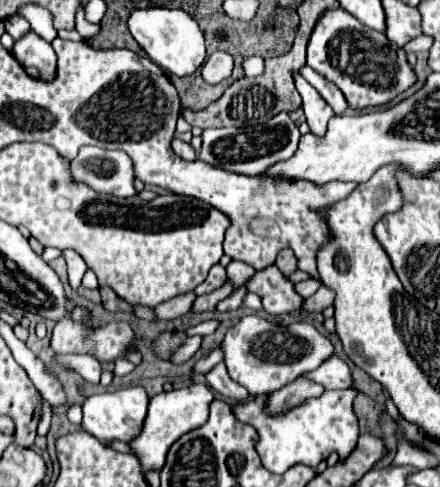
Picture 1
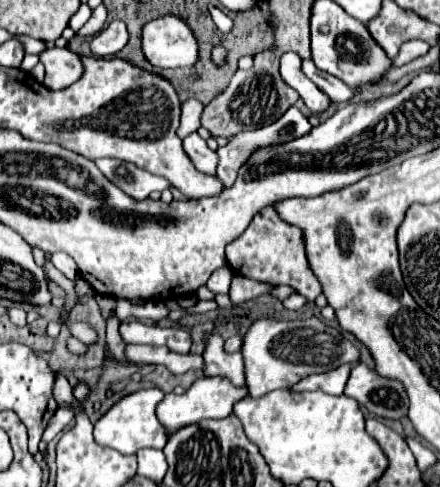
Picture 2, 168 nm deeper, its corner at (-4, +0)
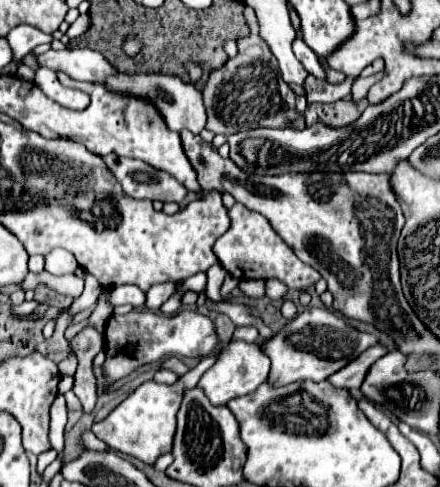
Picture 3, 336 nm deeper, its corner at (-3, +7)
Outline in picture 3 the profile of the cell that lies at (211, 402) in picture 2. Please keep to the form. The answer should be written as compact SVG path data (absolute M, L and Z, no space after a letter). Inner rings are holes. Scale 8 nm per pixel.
M229 341L221 353L217 363L201 377L199 387L205 391L207 399L213 405L225 405L229 399L247 395L255 391L269 377L269 357L263 353L263 343L245 343L245 341Z

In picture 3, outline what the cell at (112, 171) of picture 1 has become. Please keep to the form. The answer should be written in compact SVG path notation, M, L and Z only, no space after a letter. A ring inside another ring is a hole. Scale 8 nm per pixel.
M107 155L103 159L117 177L117 181L123 185L123 191L133 199L181 203L187 195L183 183L179 183L169 173L153 169L151 165L139 159L117 157L117 155Z

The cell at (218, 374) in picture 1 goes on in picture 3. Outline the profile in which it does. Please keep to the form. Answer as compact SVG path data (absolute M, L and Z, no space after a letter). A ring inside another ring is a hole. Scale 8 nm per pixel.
M133 309L127 315L111 315L105 325L105 363L103 363L103 375L105 385L103 391L107 393L109 387L139 369L141 365L161 361L171 355L181 357L205 357L209 355L219 343L219 337L215 333L215 327L209 317L183 309L177 315L163 315L149 309Z

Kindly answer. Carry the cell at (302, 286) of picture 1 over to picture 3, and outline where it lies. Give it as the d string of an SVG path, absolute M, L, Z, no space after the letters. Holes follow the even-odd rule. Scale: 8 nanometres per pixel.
M243 279L243 281L239 281L239 289L241 289L247 297L263 297L263 295L265 295L265 281Z

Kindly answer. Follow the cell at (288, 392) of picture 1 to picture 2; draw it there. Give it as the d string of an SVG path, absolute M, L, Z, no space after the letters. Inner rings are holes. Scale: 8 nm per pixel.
M344 364L340 368L334 368L332 372L322 372L322 374L316 374L316 376L306 376L298 384L294 384L290 390L294 390L294 392L322 390L326 394L342 394L352 366L354 364Z

